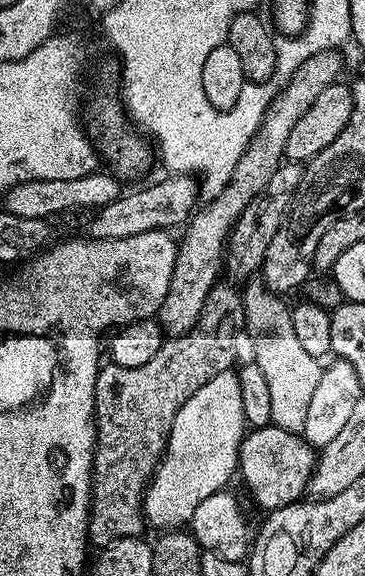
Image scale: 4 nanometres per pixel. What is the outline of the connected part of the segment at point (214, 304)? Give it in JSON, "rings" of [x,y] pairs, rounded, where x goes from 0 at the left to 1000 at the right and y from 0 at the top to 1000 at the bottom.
{"rings":[[[600,488],[570,509],[537,564],[515,578],[458,587],[416,627],[370,637],[307,628],[271,635],[258,684],[247,903],[236,920],[260,951],[392,927],[392,859],[455,783],[474,726],[553,668],[644,635],[652,573],[666,573],[671,557],[666,507]]]}

